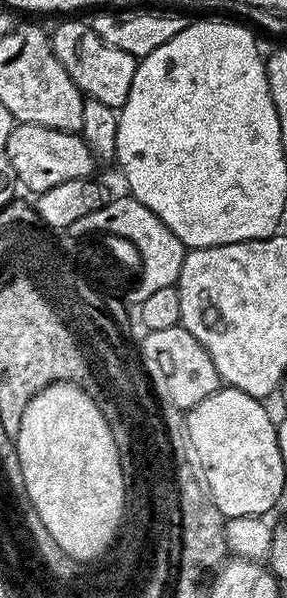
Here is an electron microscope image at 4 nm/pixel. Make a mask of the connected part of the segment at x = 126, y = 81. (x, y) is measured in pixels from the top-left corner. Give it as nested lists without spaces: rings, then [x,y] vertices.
[[[74,20],[59,21],[62,23],[55,30],[52,30],[56,60],[60,60],[60,64],[64,66],[64,72],[68,72],[68,76],[72,78],[76,88],[82,91],[85,97],[92,100],[100,100],[100,104],[108,104],[109,106],[120,108],[128,100],[128,92],[132,88],[132,76],[136,76],[139,59],[132,57],[128,52],[120,52],[120,48],[112,48],[112,44],[100,40],[100,36],[96,36],[96,32],[90,26],[89,21],[70,21]]]

